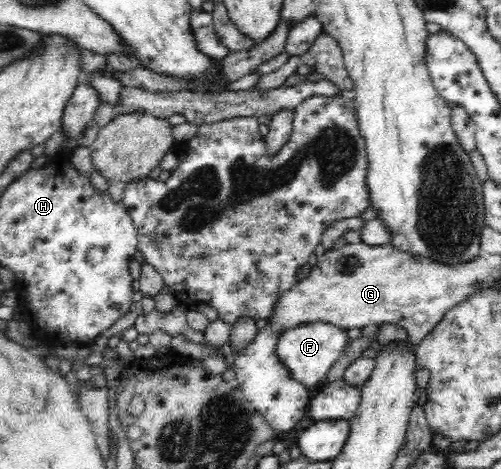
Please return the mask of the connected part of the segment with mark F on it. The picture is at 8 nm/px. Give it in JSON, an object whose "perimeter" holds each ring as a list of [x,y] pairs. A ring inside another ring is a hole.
{"perimeter":[[[315,321],[282,332],[276,344],[276,353],[289,371],[291,378],[303,383],[308,389],[316,390],[331,366],[343,356],[349,340],[347,331],[339,328],[338,325],[327,324],[326,321]]]}

